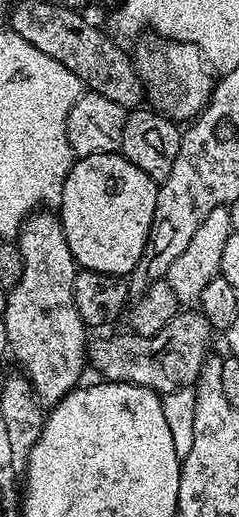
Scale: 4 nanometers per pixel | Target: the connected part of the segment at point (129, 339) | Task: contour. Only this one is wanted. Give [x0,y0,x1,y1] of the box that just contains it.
[89,310,212,394]

